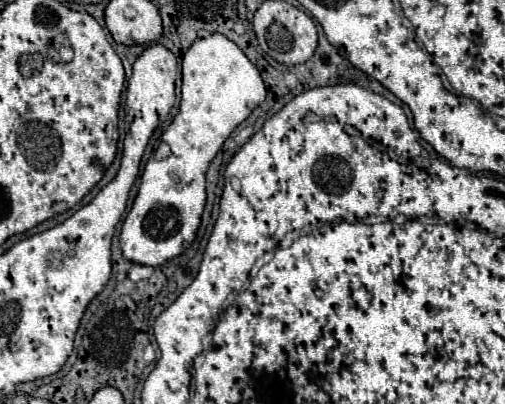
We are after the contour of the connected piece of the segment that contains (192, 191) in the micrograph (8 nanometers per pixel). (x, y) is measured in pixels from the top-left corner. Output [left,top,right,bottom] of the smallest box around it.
[120,33,266,267]

